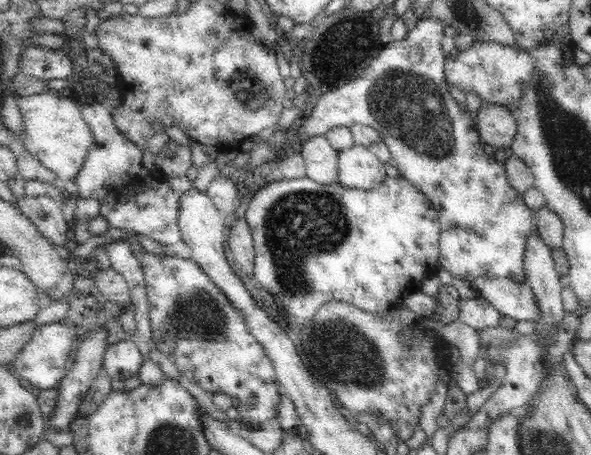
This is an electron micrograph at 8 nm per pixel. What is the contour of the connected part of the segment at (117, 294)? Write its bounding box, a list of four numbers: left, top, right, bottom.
[93,267,130,308]

